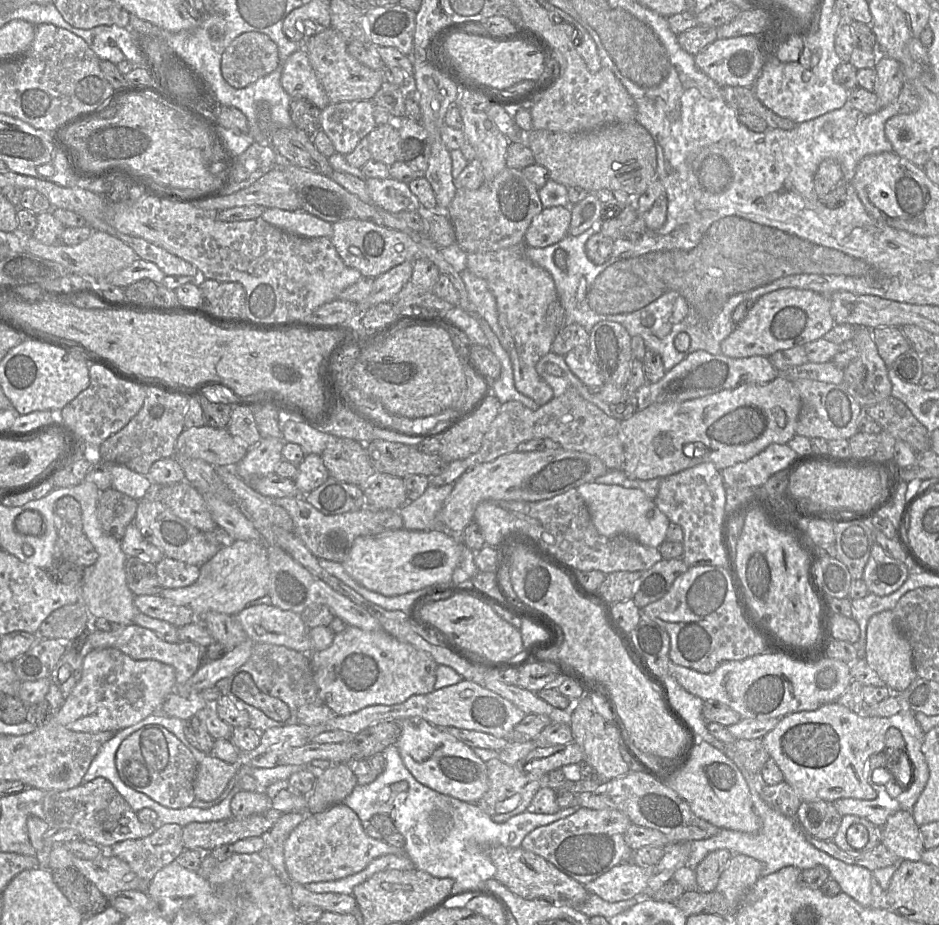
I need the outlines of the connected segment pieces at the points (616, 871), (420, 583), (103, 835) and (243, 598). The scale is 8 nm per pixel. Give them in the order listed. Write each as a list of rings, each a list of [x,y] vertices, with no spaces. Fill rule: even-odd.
[[[633,862],[623,863],[584,886],[589,894],[595,894],[608,902],[644,897],[651,868]]]
[[[404,528],[385,531],[374,536],[357,537],[342,566],[346,572],[366,589],[383,596],[398,596],[436,584],[451,583],[452,573],[460,560],[460,543],[441,531],[409,531]]]
[[[96,778],[75,788],[50,794],[52,796],[51,826],[75,830],[79,838],[103,850],[119,842],[148,837],[157,828],[152,824],[142,823],[137,813],[104,778]]]
[[[236,540],[222,546],[214,557],[200,567],[194,584],[177,589],[163,588],[159,596],[190,608],[197,620],[210,611],[236,616],[253,601],[267,595],[269,579],[270,568],[263,542]]]

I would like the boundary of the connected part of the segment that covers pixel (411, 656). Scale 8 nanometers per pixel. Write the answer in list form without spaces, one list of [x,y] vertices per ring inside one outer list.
[[[348,626],[336,634],[330,647],[312,652],[310,662],[319,695],[336,715],[349,715],[372,705],[395,705],[405,702],[414,695],[434,691],[438,664],[424,651],[404,643],[384,630],[365,631]]]

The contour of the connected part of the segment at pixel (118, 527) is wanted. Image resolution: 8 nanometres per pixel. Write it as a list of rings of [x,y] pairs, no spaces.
[[[112,487],[101,492],[98,498],[98,518],[103,531],[116,540],[121,541],[127,527],[134,521],[137,505],[137,500],[113,489]]]

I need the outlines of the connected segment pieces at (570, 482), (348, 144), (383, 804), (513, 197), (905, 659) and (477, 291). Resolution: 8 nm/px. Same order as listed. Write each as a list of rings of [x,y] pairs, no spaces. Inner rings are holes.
[[[563,448],[535,452],[513,452],[494,461],[468,469],[453,485],[453,489],[438,513],[438,521],[454,533],[461,533],[473,521],[477,505],[485,500],[527,501],[547,500],[577,489],[584,483],[607,473],[609,469],[594,455]]]
[[[371,100],[330,103],[321,114],[321,129],[332,141],[336,152],[346,156],[377,126],[374,119],[375,104]]]
[[[396,745],[385,748],[382,753],[386,768],[373,782],[357,784],[343,804],[353,810],[365,825],[377,814],[386,815],[405,838],[404,855],[387,854],[380,856],[362,871],[339,880],[316,882],[306,885],[313,893],[339,893],[352,895],[358,884],[366,881],[375,873],[385,870],[417,869],[437,878],[451,878],[457,885],[457,891],[480,891],[481,885],[494,878],[496,867],[490,858],[490,851],[495,846],[521,847],[524,837],[537,827],[551,824],[574,814],[580,807],[560,809],[554,814],[536,814],[524,811],[505,822],[494,822],[480,809],[477,803],[461,801],[457,798],[436,792],[418,782],[406,768]],[[435,812],[449,814],[452,828],[444,837],[436,835],[432,826]]]
[[[506,167],[491,183],[483,183],[478,189],[457,189],[450,206],[444,211],[453,224],[456,243],[466,253],[472,253],[495,251],[524,243],[532,219],[543,208],[538,189],[523,175],[522,170]]]
[[[891,610],[874,614],[869,619],[866,630],[865,659],[892,693],[898,694],[904,691],[918,677],[913,666],[911,646],[896,626]]]
[[[468,269],[460,272],[466,286],[469,299],[475,306],[475,316],[485,321],[508,352],[508,342],[499,323],[496,300],[488,288],[486,281],[472,274]]]

